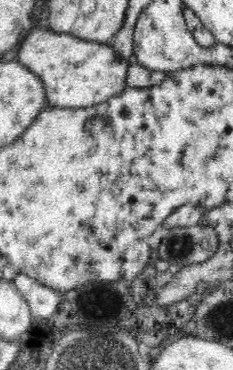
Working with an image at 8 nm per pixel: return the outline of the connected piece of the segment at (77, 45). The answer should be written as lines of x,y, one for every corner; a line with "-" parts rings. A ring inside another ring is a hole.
32,30
20,44
18,62
42,81
47,107
80,109
119,95
126,88
127,68
133,60
120,58
108,44
91,43
66,33

